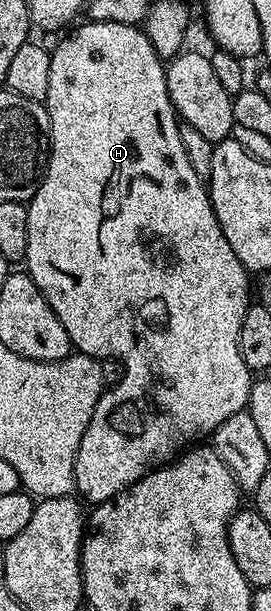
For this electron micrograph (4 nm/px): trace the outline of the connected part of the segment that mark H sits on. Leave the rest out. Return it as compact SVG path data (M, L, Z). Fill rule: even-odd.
M102 21L84 24L78 24L72 30L74 33L63 38L57 49L52 50L51 84L47 86L43 102L49 110L51 144L45 176L41 178L41 185L33 198L27 202L29 214L24 264L31 280L39 287L39 291L43 291L47 303L51 303L55 315L59 315L59 323L63 323L72 348L89 357L116 359L125 367L119 384L102 392L75 455L73 484L76 492L86 502L100 503L119 495L119 491L143 479L151 470L169 464L182 451L200 442L197 441L200 437L208 438L224 421L231 419L231 415L242 412L248 406L251 371L247 363L243 363L243 355L239 355L237 336L239 327L243 327L243 315L251 304L251 274L243 267L243 263L239 263L239 255L231 251L231 243L227 243L209 201L206 182L195 171L187 155L179 118L167 91L165 65L151 45L151 39L147 39L144 28Z

